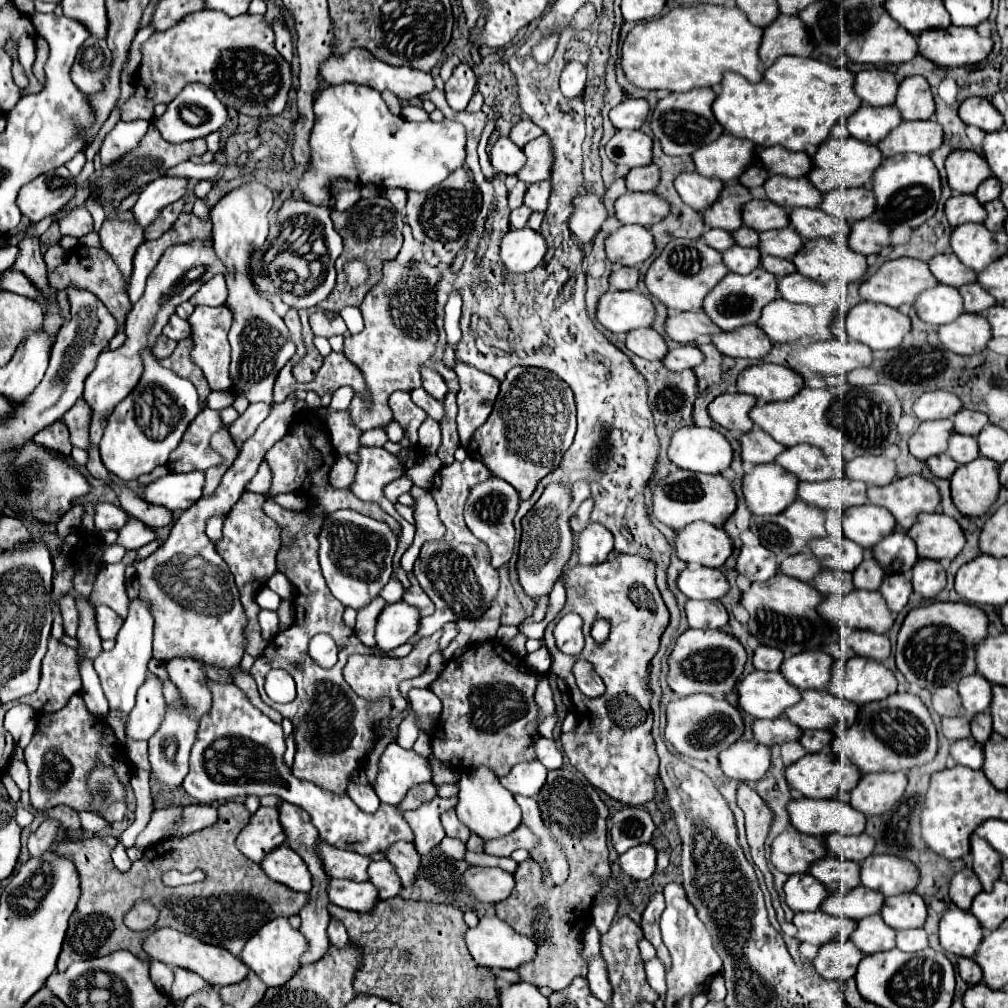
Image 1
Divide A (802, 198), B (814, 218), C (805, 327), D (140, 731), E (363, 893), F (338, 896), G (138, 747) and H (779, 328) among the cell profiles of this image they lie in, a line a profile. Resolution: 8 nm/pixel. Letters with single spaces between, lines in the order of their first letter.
A
B
C H
D
E F
G

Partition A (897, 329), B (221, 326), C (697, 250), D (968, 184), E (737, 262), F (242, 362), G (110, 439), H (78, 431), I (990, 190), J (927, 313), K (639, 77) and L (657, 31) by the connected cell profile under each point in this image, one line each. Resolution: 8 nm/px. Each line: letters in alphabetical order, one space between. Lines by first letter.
A
B
C
D
E
F
G
H
I
J
K L

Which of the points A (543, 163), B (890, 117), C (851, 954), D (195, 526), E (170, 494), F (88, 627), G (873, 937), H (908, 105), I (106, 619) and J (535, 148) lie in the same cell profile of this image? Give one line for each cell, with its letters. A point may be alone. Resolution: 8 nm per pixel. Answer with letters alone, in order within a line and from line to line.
A J
B
C
D
E
F
G
H
I

